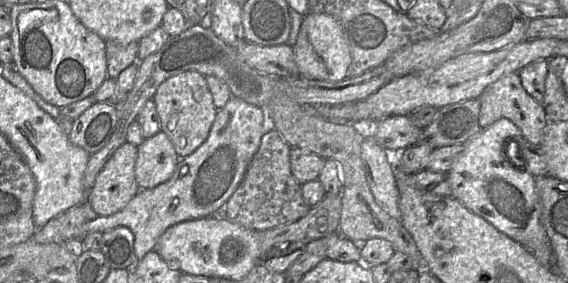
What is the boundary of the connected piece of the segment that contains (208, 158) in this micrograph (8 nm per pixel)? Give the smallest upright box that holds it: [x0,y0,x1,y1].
[83,98,270,260]

